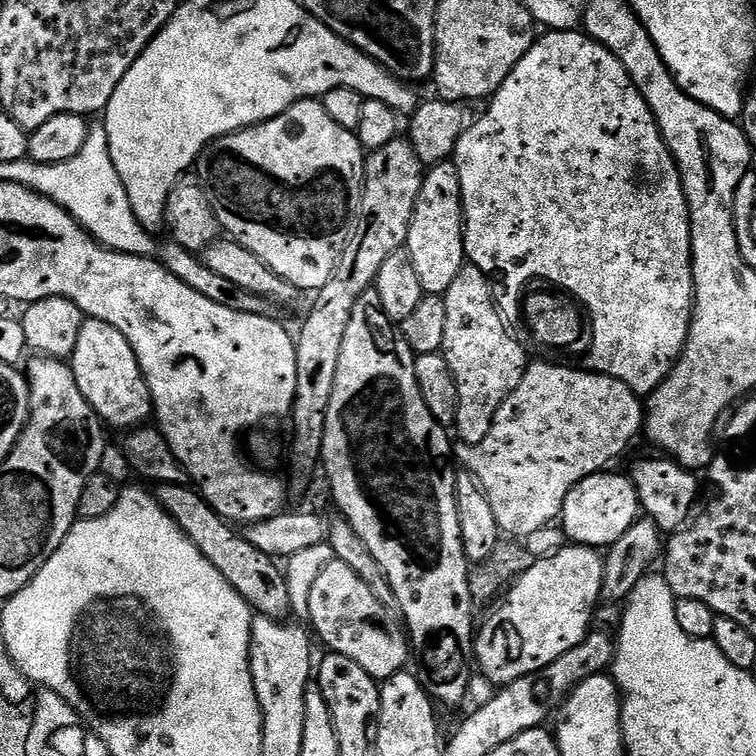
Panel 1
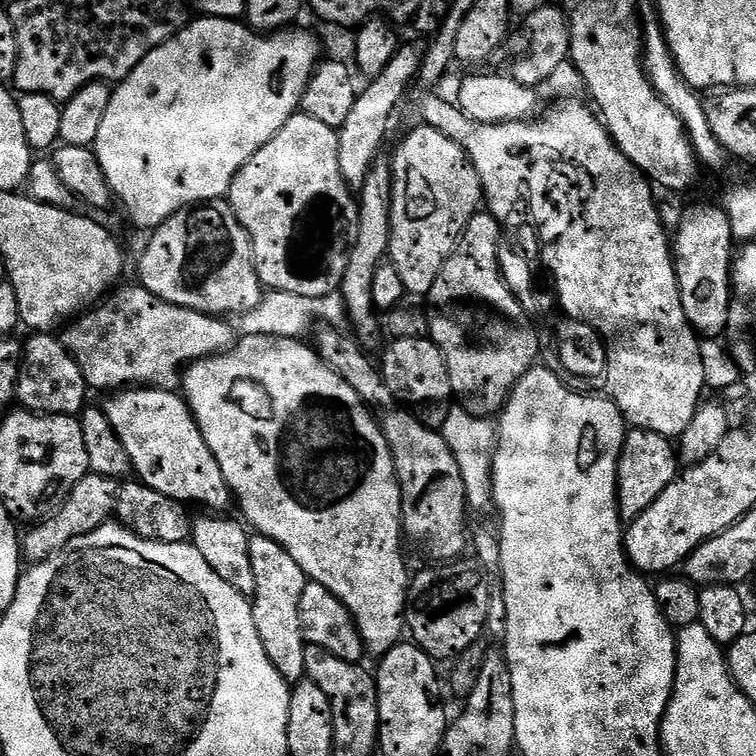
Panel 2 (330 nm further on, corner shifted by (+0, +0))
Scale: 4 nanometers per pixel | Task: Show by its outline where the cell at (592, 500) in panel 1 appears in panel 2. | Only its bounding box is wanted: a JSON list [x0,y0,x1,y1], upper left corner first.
[616,428,678,521]

